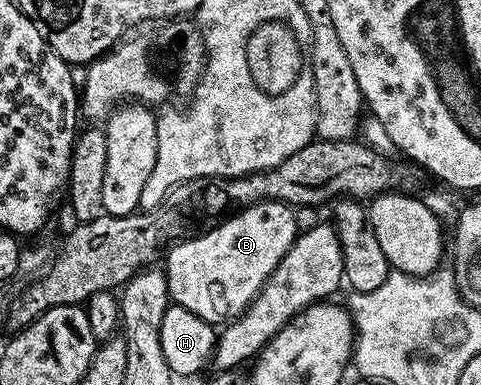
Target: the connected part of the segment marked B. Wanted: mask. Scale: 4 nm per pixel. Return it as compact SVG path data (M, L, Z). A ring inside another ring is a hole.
M257 202L206 234L178 241L163 262L170 299L187 312L195 312L204 322L225 324L240 318L298 238L293 214L294 207L284 202Z

